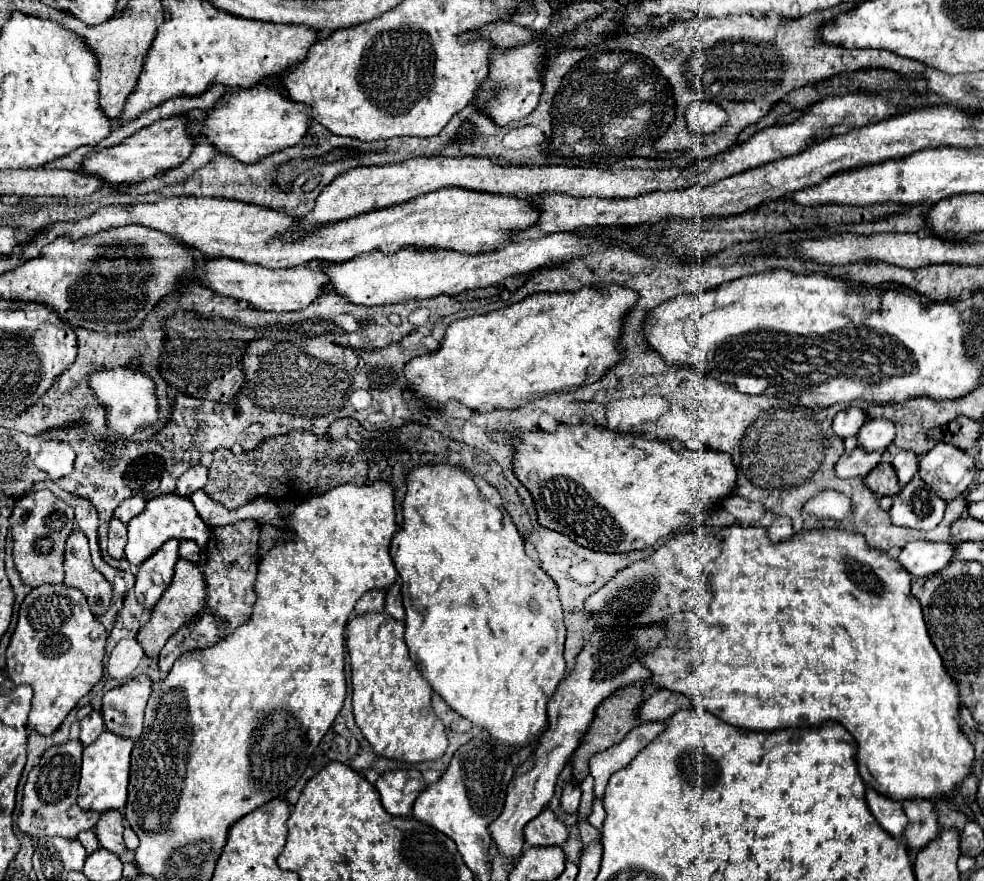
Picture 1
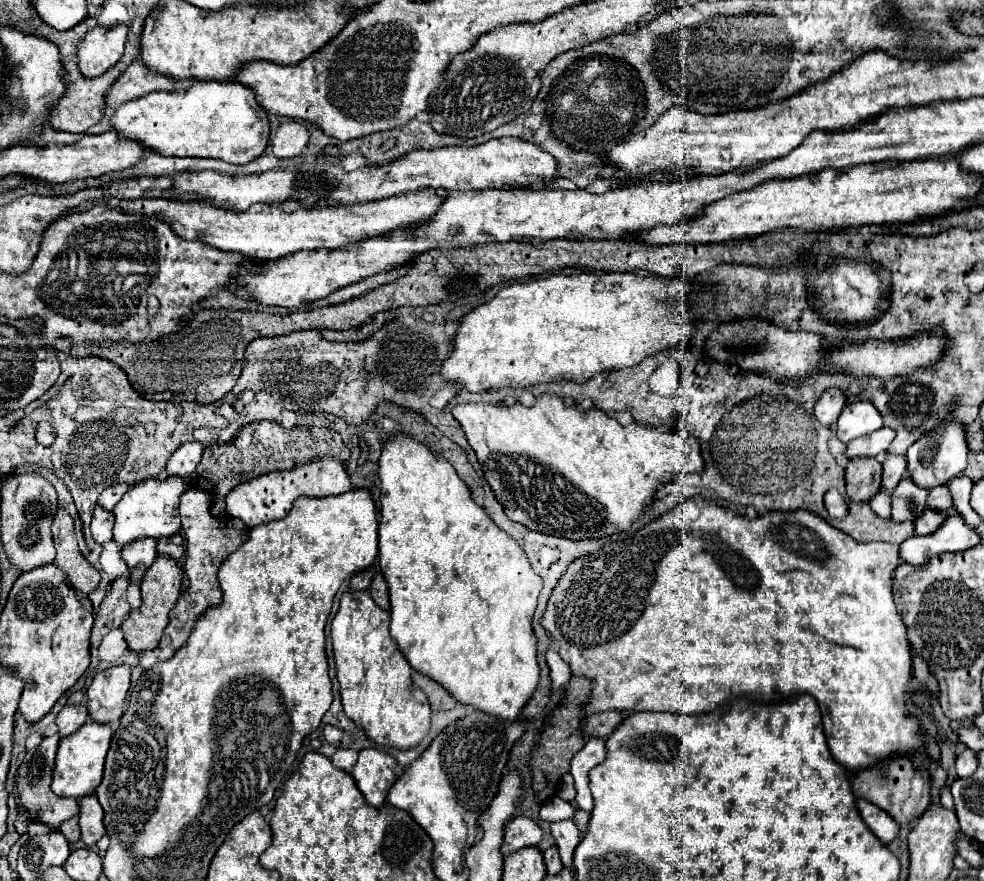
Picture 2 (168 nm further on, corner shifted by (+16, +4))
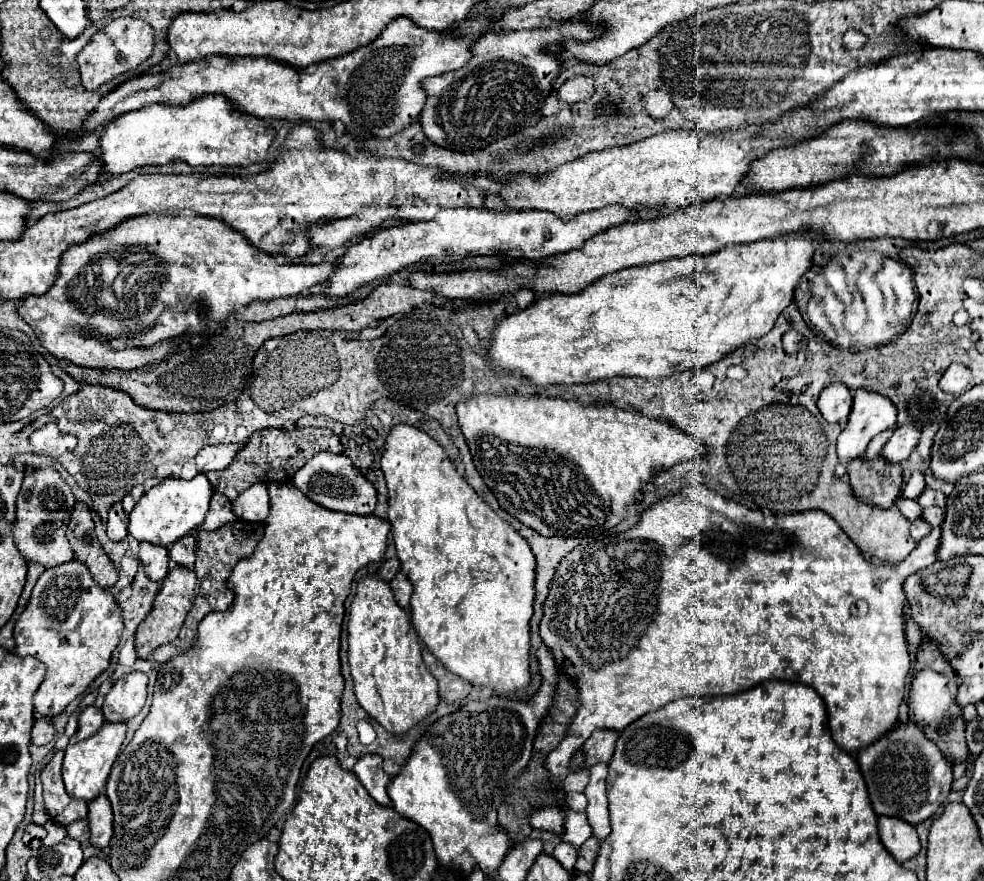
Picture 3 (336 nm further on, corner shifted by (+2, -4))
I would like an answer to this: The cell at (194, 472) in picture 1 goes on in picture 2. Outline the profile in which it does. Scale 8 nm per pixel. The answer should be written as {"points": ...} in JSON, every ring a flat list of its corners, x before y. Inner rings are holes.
{"points":[[186,442,182,444,168,460,166,472,168,476,180,476,180,478,190,478,190,474,196,470,204,454,204,444,200,442]]}

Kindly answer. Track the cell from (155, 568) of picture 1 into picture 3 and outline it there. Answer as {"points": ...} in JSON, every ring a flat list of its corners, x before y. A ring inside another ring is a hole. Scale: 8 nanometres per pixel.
{"points":[[142,542,142,544,140,544,138,558,142,560,144,572,146,572,146,576,148,576,150,580,160,582,160,580,166,578,166,574,168,574,168,562,170,562,166,548,156,546,156,544]]}

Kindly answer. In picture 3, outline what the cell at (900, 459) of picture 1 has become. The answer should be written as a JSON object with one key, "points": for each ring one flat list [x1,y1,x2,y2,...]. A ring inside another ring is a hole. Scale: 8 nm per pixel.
{"points":[[914,472,910,476,910,480,906,482,904,490,902,490,902,496,904,498,918,498,918,494,922,494,922,490,926,488,926,482,924,482,924,474,922,472]]}

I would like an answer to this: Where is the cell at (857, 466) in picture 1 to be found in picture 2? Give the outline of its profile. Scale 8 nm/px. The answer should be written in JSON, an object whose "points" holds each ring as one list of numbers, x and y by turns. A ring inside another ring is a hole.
{"points":[[884,426,872,434,860,436,852,442,848,442,848,450,846,450,846,458,856,458,856,456,878,456,884,454,890,446,890,442,894,440,894,430]]}

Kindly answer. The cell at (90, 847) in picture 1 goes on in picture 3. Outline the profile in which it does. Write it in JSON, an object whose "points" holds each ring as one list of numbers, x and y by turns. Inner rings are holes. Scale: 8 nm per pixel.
{"points":[[78,820,78,822,72,822,66,826,66,836,68,838,74,838,78,842,86,842,90,838,90,828,88,828,88,822,86,820]]}

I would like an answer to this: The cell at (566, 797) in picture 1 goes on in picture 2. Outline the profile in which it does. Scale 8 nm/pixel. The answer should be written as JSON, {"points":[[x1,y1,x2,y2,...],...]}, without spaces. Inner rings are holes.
{"points":[[558,796,548,798,546,804,542,804,542,808,540,808,540,818,546,820,546,822,566,820,566,818,572,818,572,816,574,816,574,808]]}

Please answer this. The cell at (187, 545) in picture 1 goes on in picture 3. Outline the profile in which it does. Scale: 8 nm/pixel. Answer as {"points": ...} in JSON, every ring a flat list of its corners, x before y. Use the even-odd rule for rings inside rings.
{"points":[[184,536,170,548,170,560,174,560,180,566,194,566,196,560,196,540,194,536]]}

